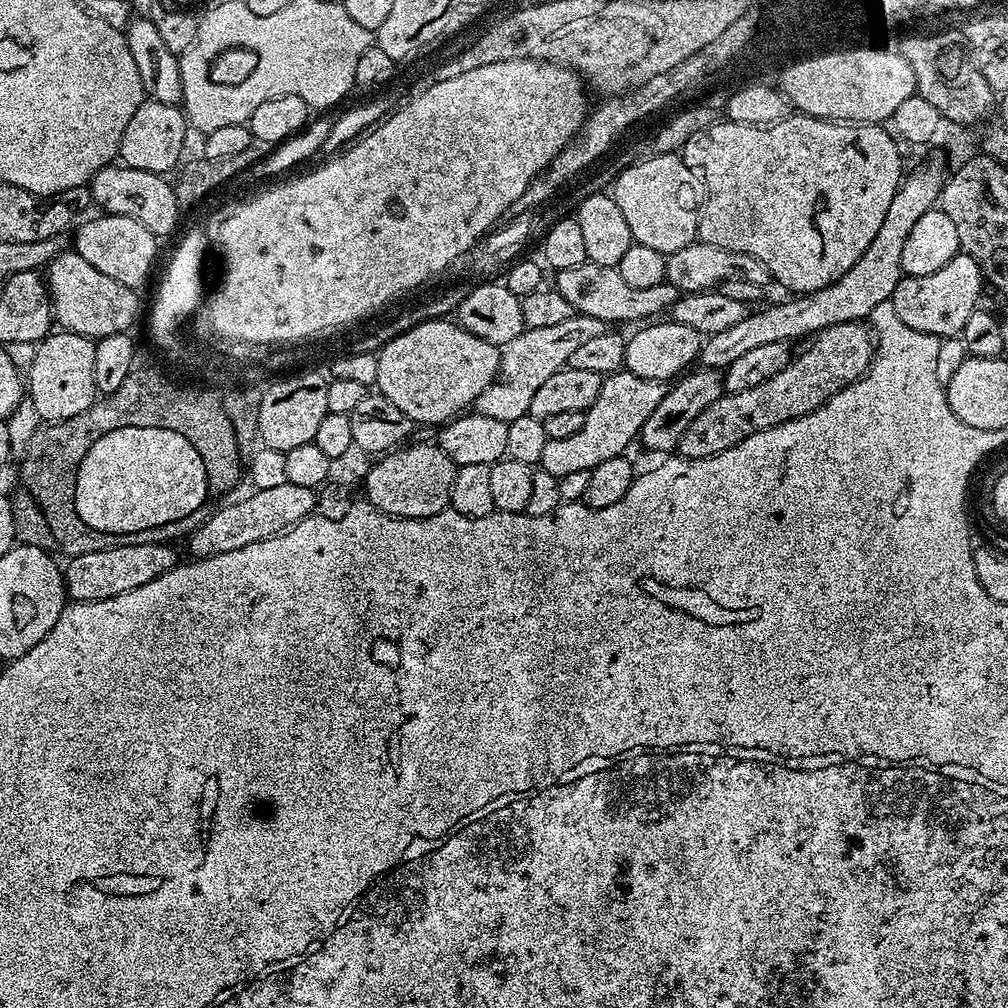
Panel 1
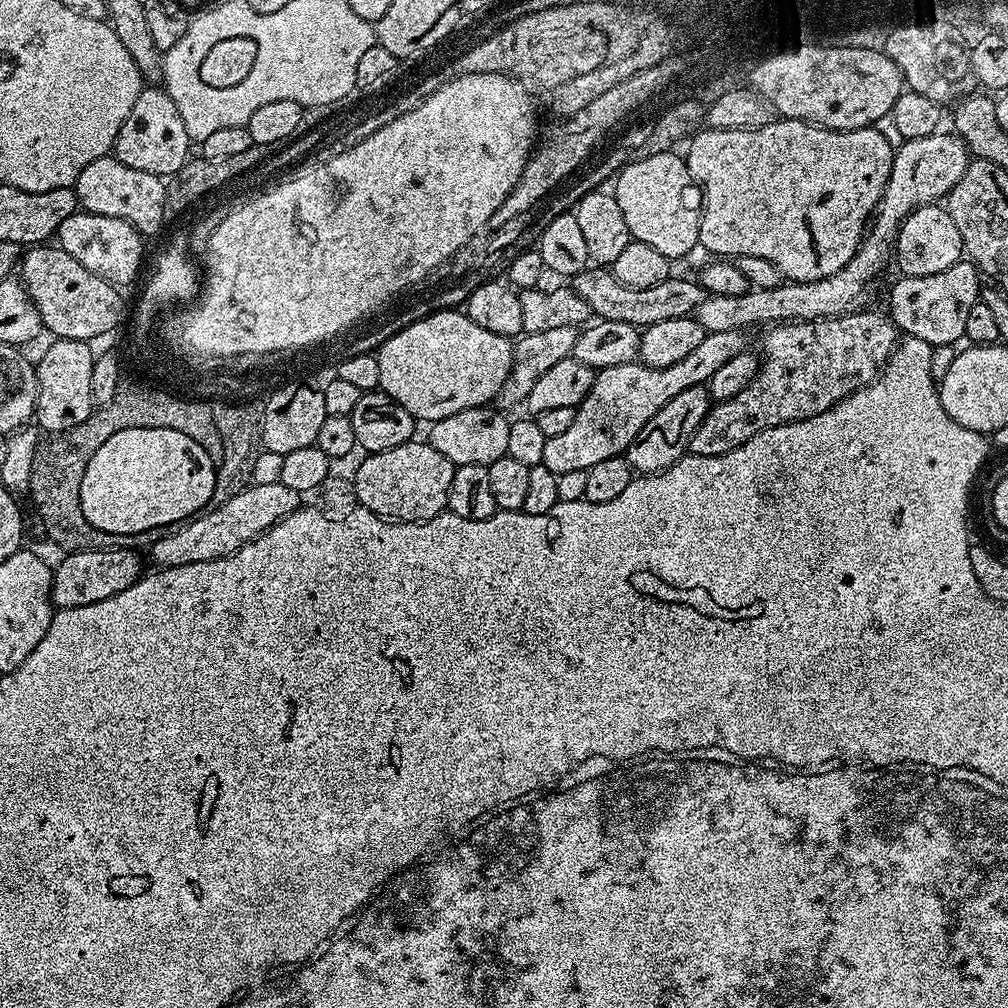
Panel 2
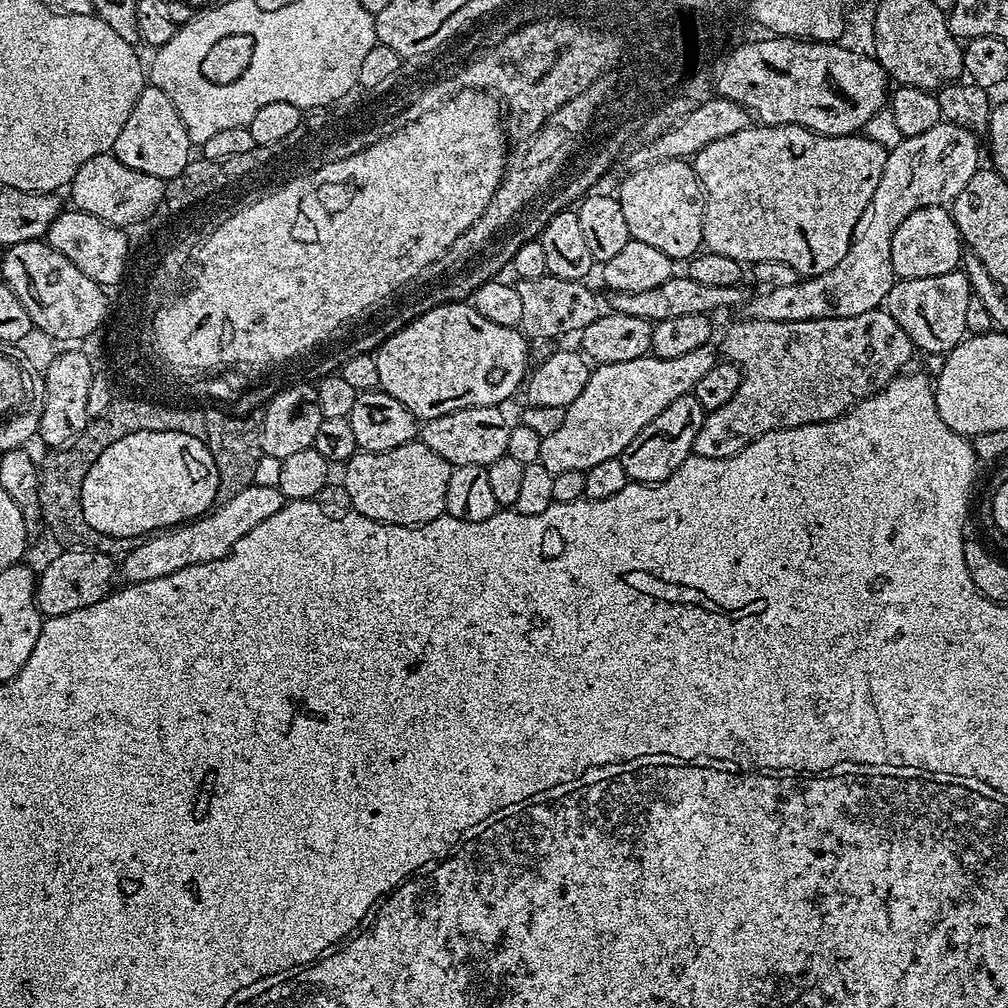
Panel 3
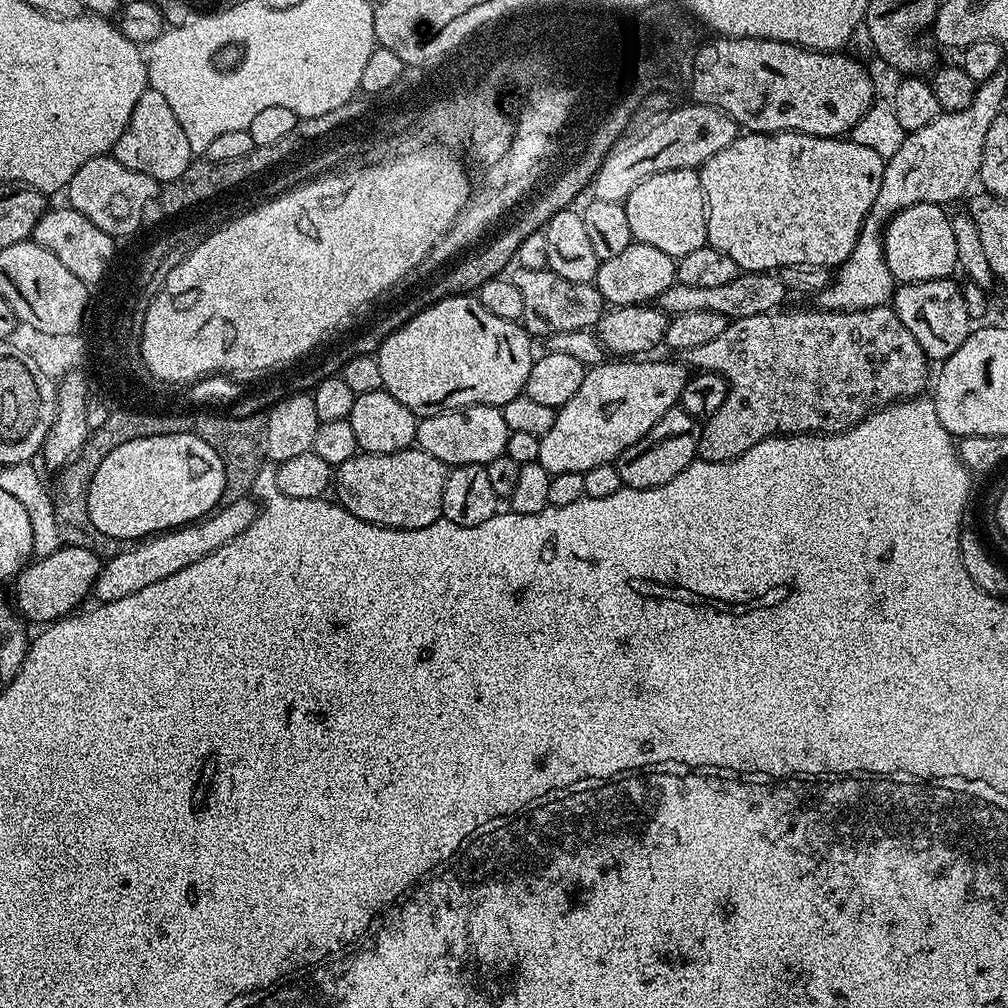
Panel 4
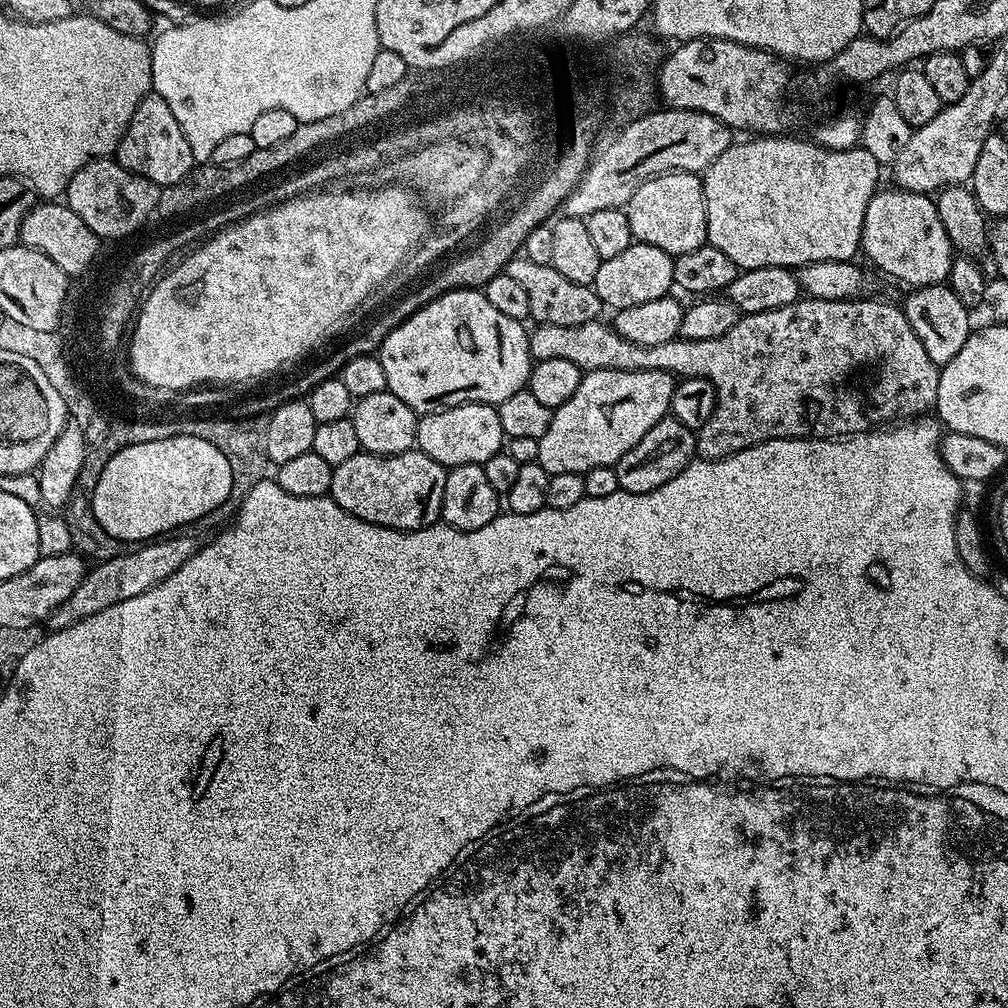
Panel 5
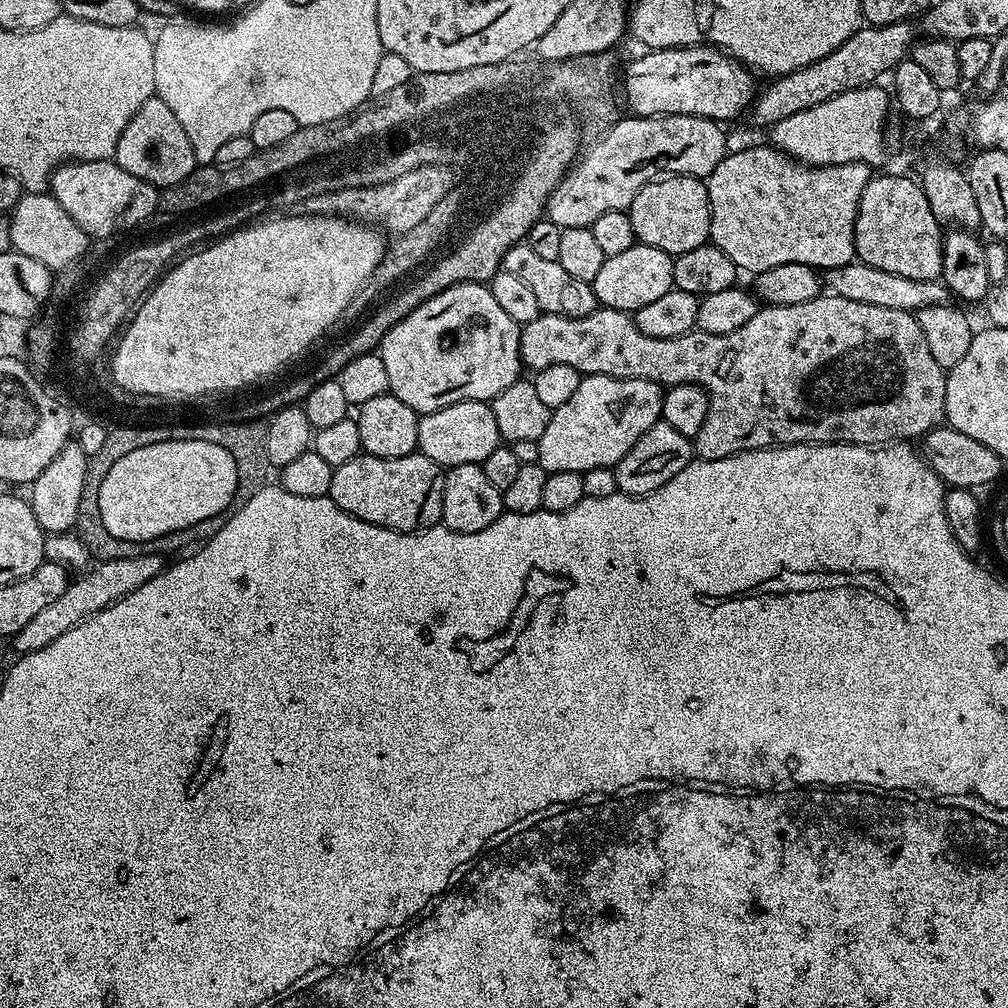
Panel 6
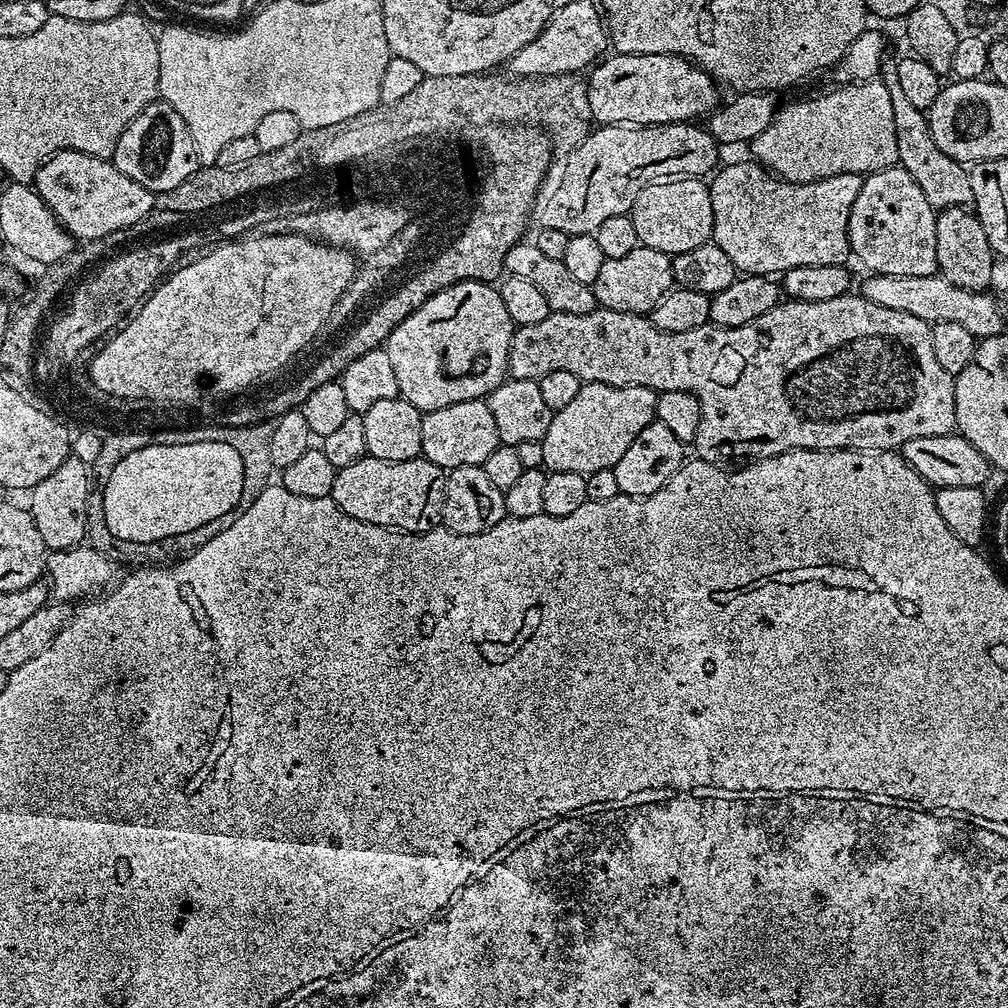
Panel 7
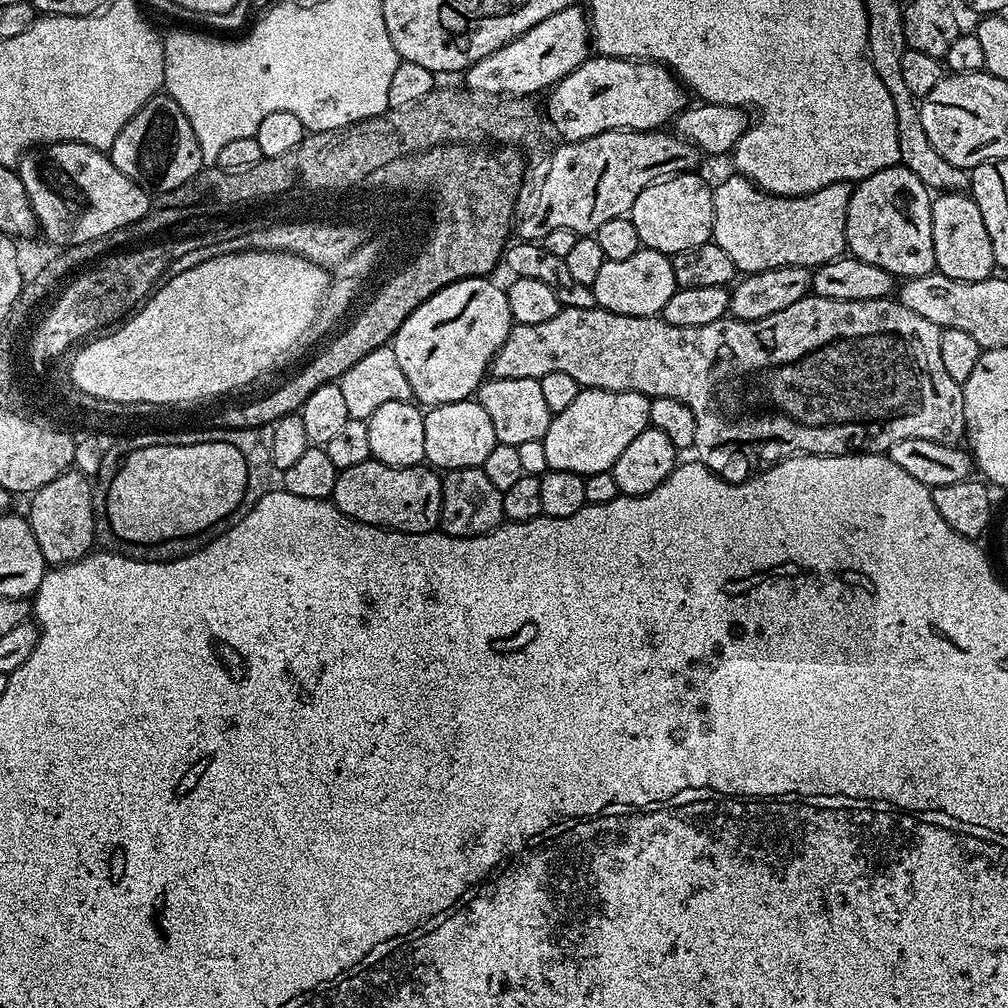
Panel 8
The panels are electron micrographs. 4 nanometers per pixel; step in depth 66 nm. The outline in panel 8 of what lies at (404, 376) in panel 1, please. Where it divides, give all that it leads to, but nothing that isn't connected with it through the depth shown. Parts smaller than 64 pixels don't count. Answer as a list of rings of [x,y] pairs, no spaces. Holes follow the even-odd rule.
[[[475,276],[438,290],[402,322],[392,337],[394,358],[398,358],[413,397],[421,405],[449,404],[475,397],[476,389],[489,375],[494,354],[506,342],[506,334],[514,323],[507,291],[492,282]]]

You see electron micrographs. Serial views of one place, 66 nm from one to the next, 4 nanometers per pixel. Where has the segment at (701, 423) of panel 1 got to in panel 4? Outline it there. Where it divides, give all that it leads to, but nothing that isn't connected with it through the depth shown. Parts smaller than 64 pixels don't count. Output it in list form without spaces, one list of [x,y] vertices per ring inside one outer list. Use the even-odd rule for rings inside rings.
[[[811,307],[800,308],[797,312],[777,310],[766,314],[754,314],[754,318],[733,320],[726,326],[726,330],[722,330],[722,334],[718,334],[718,338],[714,338],[714,342],[706,342],[706,346],[698,346],[686,354],[687,359],[692,360],[693,365],[691,364],[691,367],[693,369],[701,372],[716,372],[728,381],[726,402],[722,402],[720,409],[707,417],[706,423],[701,427],[700,441],[696,451],[699,459],[709,460],[710,462],[733,460],[735,456],[740,456],[746,450],[750,450],[750,446],[758,446],[758,442],[769,440],[771,436],[846,432],[858,422],[865,420],[871,412],[885,408],[888,404],[894,404],[899,399],[910,400],[913,396],[921,395],[927,384],[929,387],[930,372],[928,376],[928,367],[930,367],[930,361],[924,355],[922,346],[918,346],[918,342],[914,342],[914,334],[910,334],[910,330],[906,330],[906,326],[902,326],[898,314],[892,307],[867,308],[853,312],[826,312],[819,307]]]

